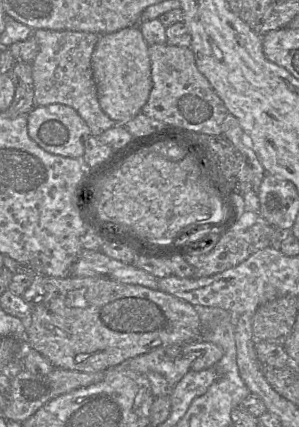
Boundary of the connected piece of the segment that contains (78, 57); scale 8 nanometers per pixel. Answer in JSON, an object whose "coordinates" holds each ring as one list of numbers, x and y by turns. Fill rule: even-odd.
{"coordinates":[[46,29,34,30,32,35,39,45,39,52,31,62,34,105,63,104,73,108,94,137,117,125,100,108,93,78,91,57,100,36,94,33]]}

